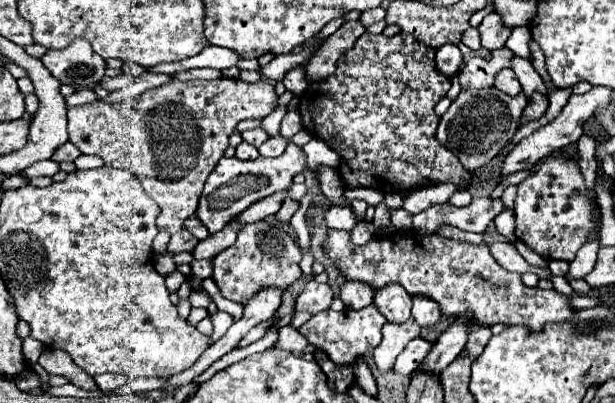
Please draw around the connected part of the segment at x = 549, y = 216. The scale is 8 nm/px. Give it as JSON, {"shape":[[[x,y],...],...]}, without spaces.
{"shape":[[[569,155],[553,157],[529,179],[519,183],[515,199],[515,237],[529,245],[543,259],[573,261],[585,243],[589,229],[595,227],[593,207],[585,199],[585,183],[577,163],[565,163]]]}

